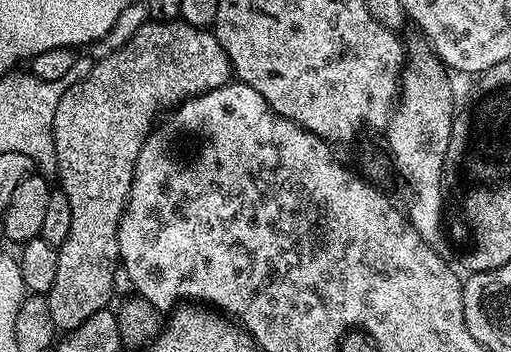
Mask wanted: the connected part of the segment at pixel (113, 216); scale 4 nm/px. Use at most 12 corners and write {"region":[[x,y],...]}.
{"region":[[147,22],[54,114],[70,230],[46,293],[107,308],[156,115],[233,76],[215,31]]}

